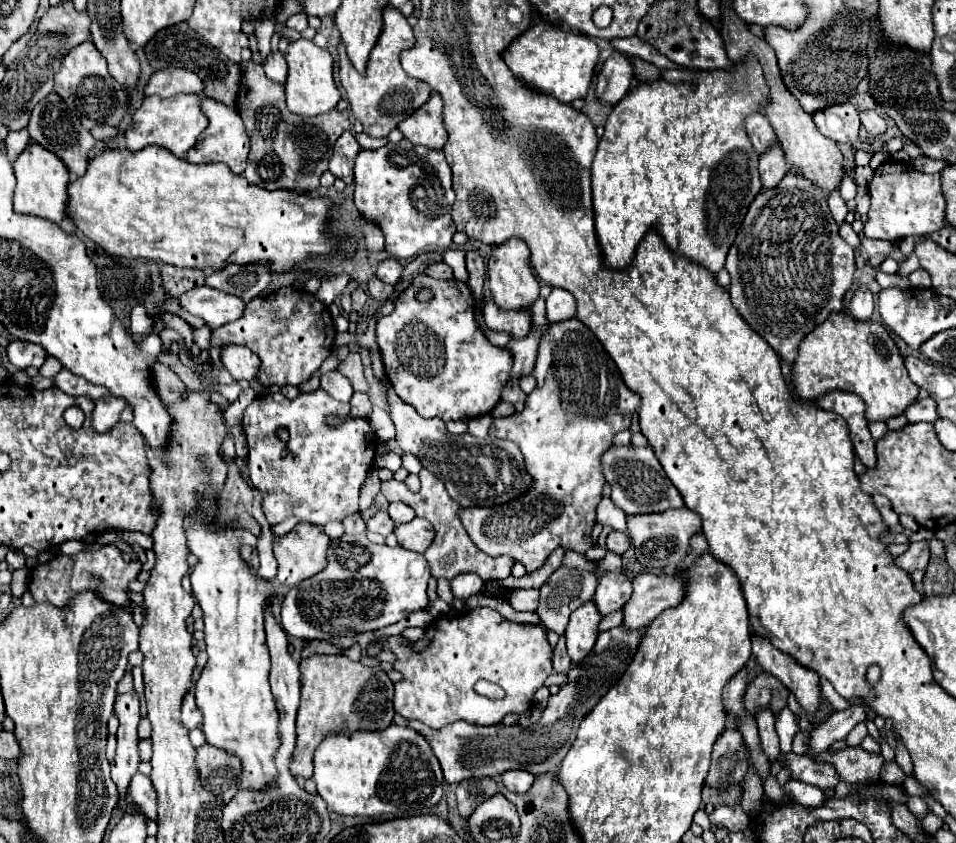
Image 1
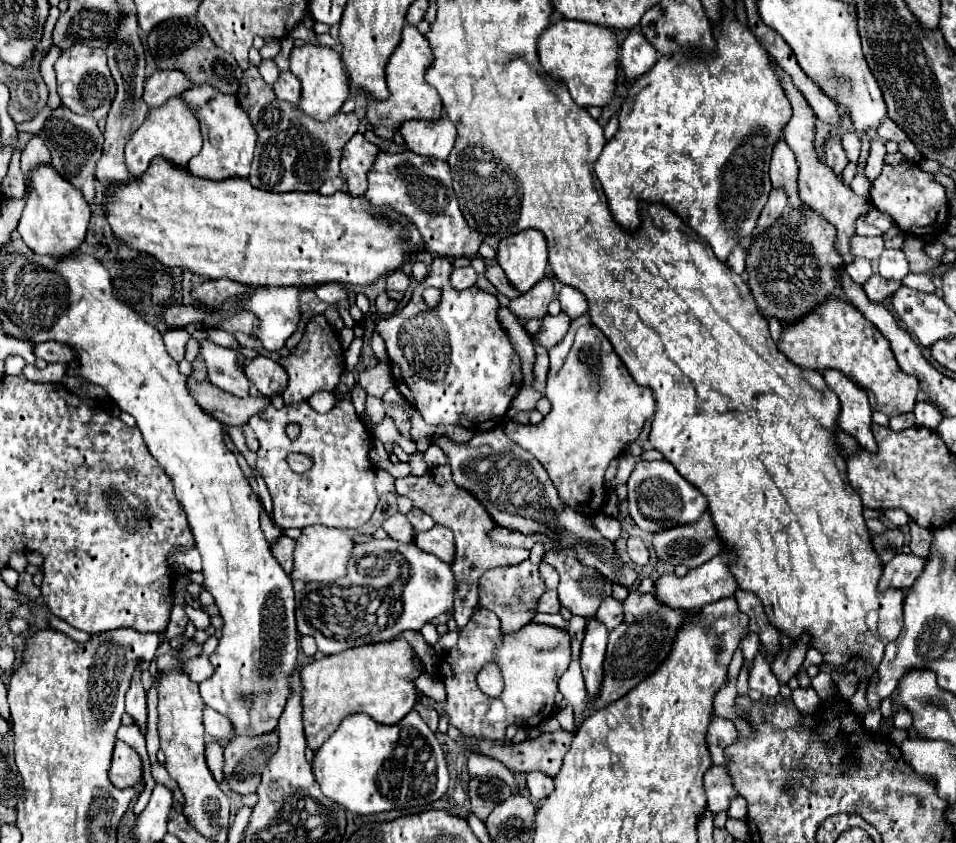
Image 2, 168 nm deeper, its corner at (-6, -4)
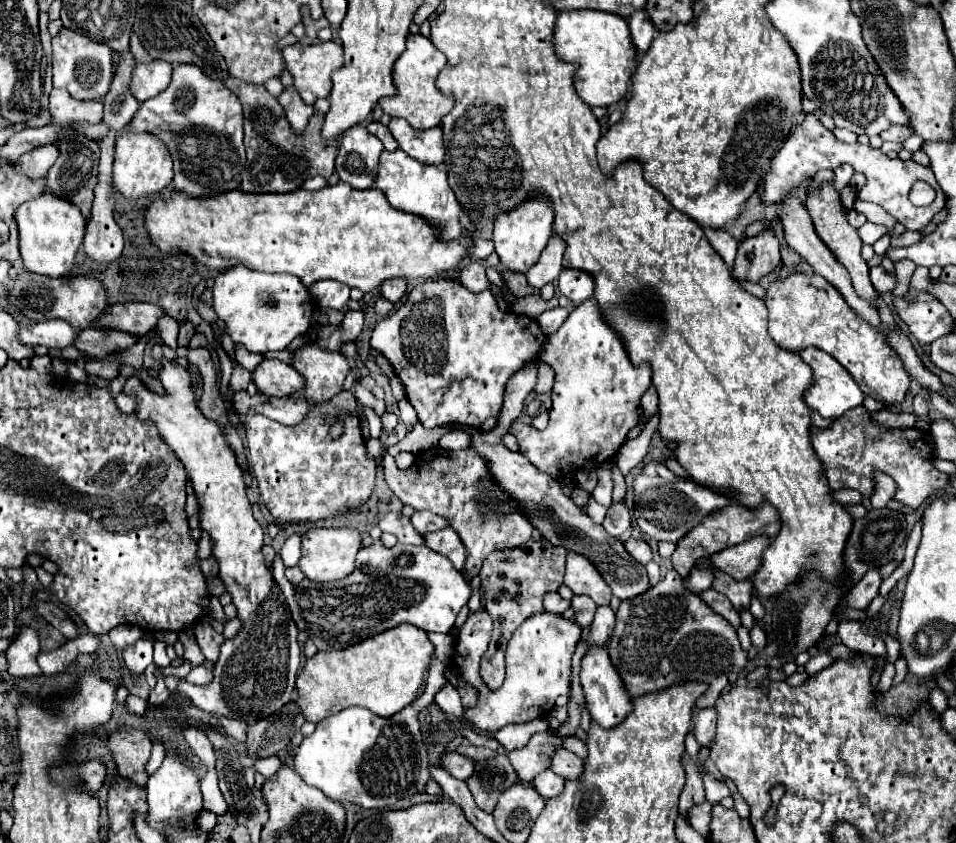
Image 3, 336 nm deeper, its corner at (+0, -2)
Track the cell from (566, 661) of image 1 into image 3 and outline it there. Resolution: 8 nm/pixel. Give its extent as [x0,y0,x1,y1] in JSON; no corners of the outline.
[572,597,596,641]

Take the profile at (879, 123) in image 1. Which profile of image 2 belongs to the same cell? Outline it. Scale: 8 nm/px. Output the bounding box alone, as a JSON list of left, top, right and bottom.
[878,119,906,143]

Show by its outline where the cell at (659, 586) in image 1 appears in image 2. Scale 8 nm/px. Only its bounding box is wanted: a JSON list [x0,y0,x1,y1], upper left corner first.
[656,553,738,611]

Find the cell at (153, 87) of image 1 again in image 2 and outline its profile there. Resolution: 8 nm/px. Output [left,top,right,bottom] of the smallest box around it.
[144,71,192,107]

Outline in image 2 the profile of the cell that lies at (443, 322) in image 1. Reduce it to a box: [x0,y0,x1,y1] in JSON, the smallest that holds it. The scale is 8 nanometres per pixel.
[374,257,522,433]

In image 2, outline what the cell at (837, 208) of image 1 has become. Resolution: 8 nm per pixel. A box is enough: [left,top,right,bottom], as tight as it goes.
[852,237,884,261]

